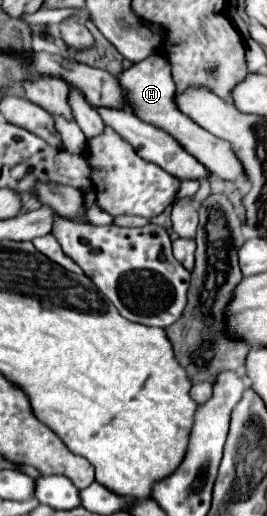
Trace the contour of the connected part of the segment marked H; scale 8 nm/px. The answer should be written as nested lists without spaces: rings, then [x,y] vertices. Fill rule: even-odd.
[[[153,54],[137,64],[133,64],[131,68],[127,68],[125,72],[121,72],[117,76],[119,86],[123,88],[123,102],[125,102],[125,110],[133,112],[137,118],[141,118],[147,124],[153,124],[161,130],[165,130],[167,134],[171,134],[191,156],[195,156],[211,174],[225,178],[225,180],[235,180],[237,176],[243,176],[243,168],[241,162],[235,158],[235,154],[231,152],[229,144],[211,136],[209,132],[205,132],[201,126],[197,126],[189,116],[185,116],[179,106],[175,104],[175,84],[171,80],[171,68],[169,62],[165,60],[163,54]]]

